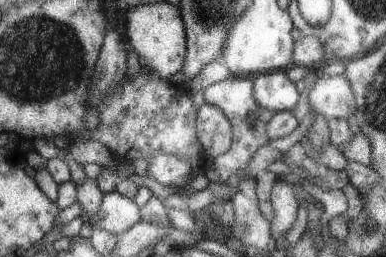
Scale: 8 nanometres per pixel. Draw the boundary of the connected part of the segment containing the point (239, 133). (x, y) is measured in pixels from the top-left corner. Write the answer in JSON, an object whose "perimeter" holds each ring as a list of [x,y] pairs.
{"perimeter":[[[229,75],[225,79],[202,89],[204,103],[214,105],[227,118],[231,126],[232,139],[229,149],[214,158],[212,166],[205,171],[204,175],[209,181],[226,183],[227,178],[236,174],[239,169],[244,170],[256,149],[269,140],[265,131],[265,124],[274,113],[259,107],[255,103],[252,96],[252,81],[253,77]]]}

